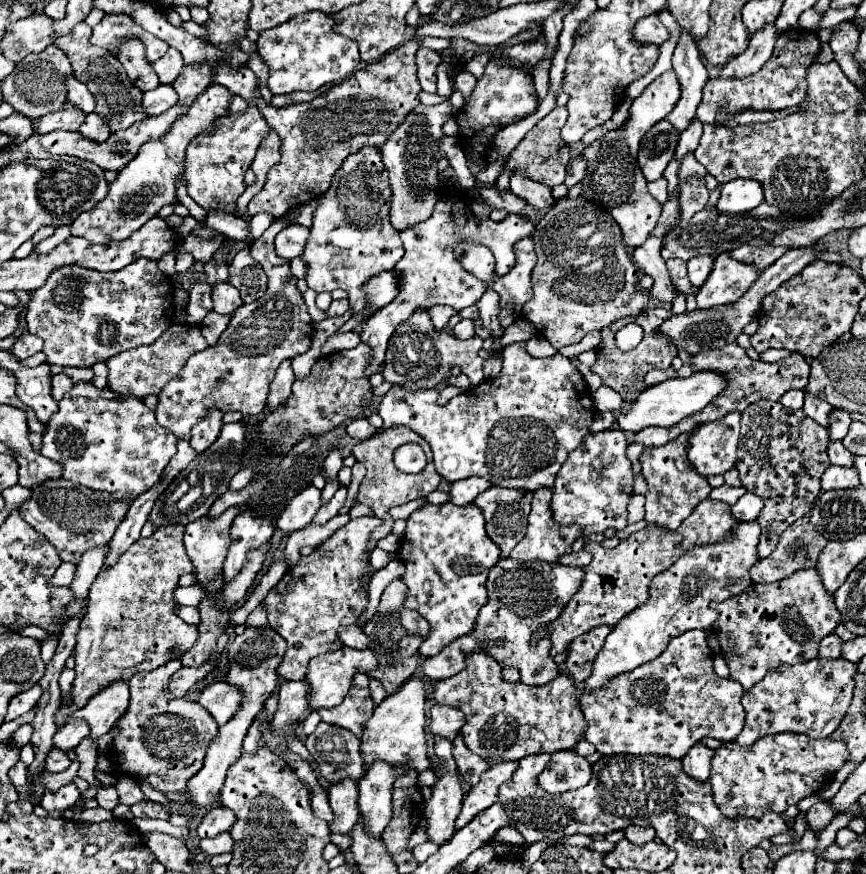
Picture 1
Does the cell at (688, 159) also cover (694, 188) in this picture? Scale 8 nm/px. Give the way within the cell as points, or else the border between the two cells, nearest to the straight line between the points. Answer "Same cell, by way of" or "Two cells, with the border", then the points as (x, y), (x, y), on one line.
Two cells, with the border (680, 185), (683, 185), (686, 182), (686, 179), (690, 178), (692, 175), (699, 175), (705, 177)

